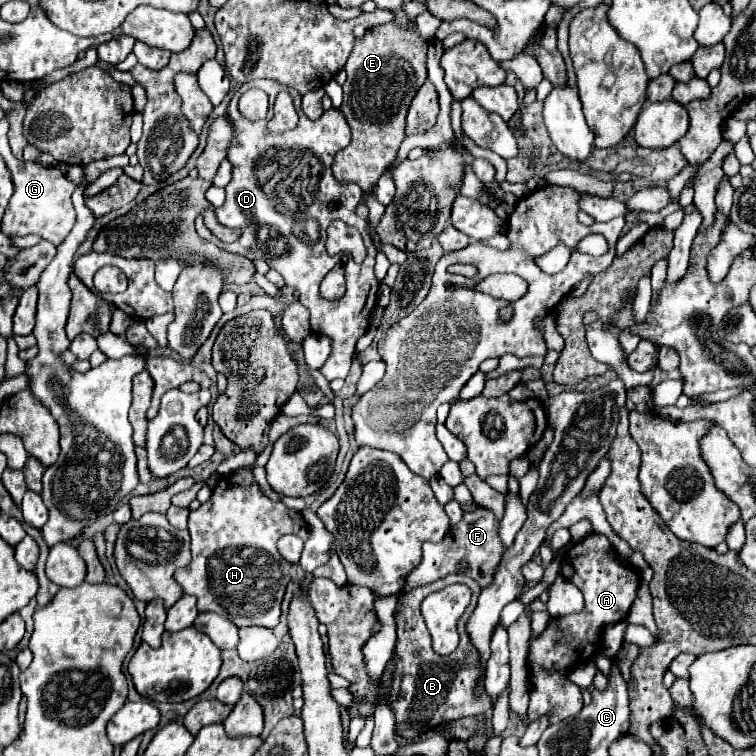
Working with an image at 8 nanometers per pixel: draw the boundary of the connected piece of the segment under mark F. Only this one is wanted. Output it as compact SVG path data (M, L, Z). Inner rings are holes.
M476 508L472 512L464 512L462 522L458 526L454 526L454 530L448 530L446 538L440 544L424 546L422 562L410 572L410 578L406 578L404 592L408 592L410 588L416 588L416 586L430 584L438 578L444 578L446 574L458 572L456 564L460 560L466 560L470 564L466 574L484 588L492 582L500 558L502 558L502 542L498 542L498 524L494 522L494 514L490 514L490 510L486 510L486 508Z

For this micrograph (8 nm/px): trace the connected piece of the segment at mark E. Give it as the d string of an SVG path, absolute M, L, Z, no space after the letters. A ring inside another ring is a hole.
M392 22L374 26L362 38L356 40L354 50L344 66L344 70L348 72L348 78L344 82L344 104L340 106L340 112L346 116L346 122L352 130L352 140L348 148L338 152L334 158L332 172L338 182L356 182L362 188L362 192L372 192L378 178L396 160L398 148L406 136L404 130L406 130L406 114L408 114L410 102L426 80L426 48L428 48L428 42L422 40L416 32L402 30L394 26Z

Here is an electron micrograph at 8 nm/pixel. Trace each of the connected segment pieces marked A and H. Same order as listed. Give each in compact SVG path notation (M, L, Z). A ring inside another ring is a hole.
M590 534L586 540L570 546L570 550L564 556L562 576L572 580L580 592L584 594L584 610L580 614L560 616L552 618L542 632L542 636L530 640L530 652L528 652L528 664L530 664L530 706L528 716L530 720L540 718L542 714L550 714L550 724L562 722L582 708L582 694L576 684L568 680L568 670L574 664L582 664L600 648L600 634L602 624L614 624L626 618L630 604L636 598L636 588L640 584L640 576L634 568L624 566L618 558L614 558L614 550L606 536ZM574 564L580 564L590 570L574 570Z
M238 470L222 476L222 482L218 482L218 486L212 490L212 498L204 502L198 510L190 512L188 532L192 536L192 562L190 566L176 570L174 578L182 586L184 594L192 594L198 598L198 610L216 612L238 628L274 628L280 620L280 604L290 582L290 562L280 556L276 542L284 534L302 534L303 541L306 541L308 526L302 514L286 508L282 502L272 502L270 498L262 496L252 472Z

